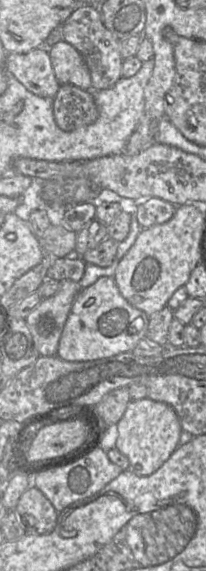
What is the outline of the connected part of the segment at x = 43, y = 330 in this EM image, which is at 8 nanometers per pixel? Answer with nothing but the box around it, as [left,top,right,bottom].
[25,279,82,356]

